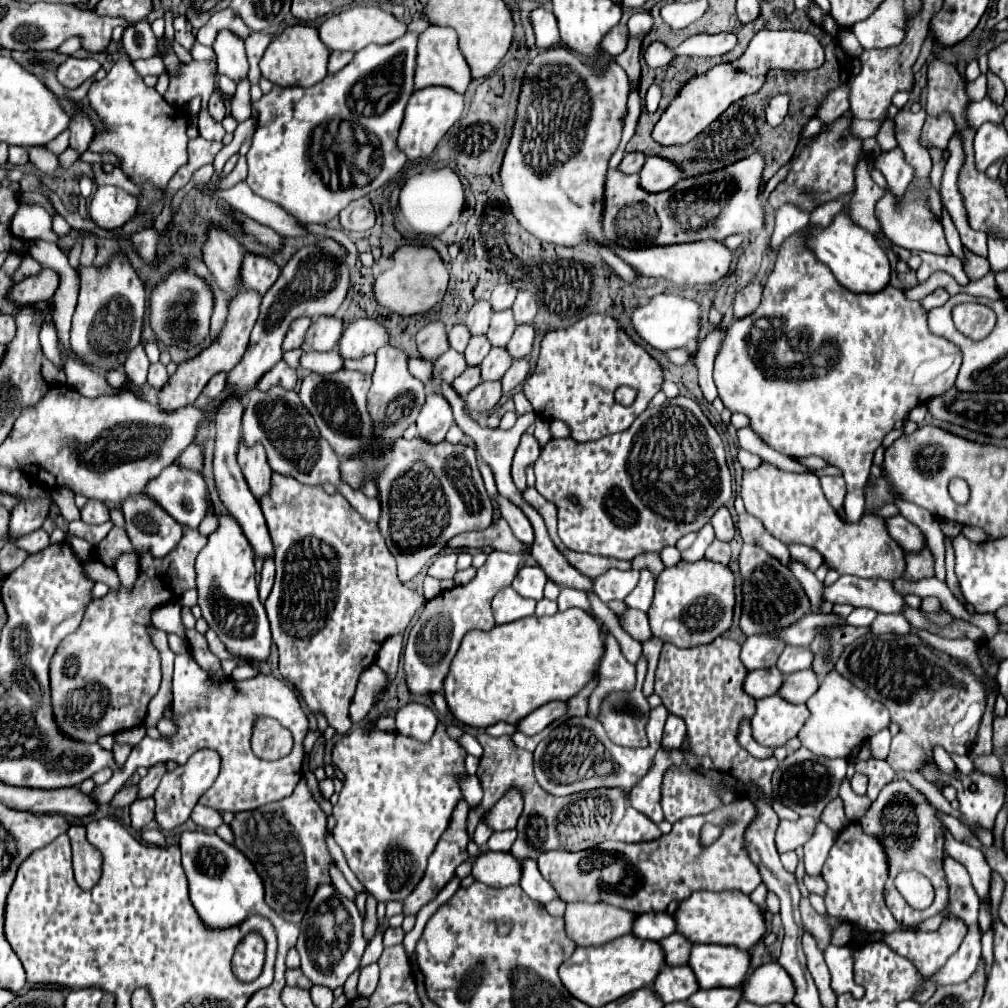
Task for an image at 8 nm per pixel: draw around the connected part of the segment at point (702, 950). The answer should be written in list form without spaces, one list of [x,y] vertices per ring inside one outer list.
[[[695,944],[689,956],[689,968],[697,976],[703,990],[709,988],[737,988],[749,972],[751,956],[735,946]]]

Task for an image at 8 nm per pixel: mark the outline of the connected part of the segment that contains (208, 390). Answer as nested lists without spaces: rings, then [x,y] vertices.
[[[225,372],[215,374],[215,376],[207,382],[203,394],[205,394],[207,398],[215,398],[215,396],[219,396],[219,394],[223,392],[223,388],[225,388],[225,382],[227,382],[227,374],[225,374]]]

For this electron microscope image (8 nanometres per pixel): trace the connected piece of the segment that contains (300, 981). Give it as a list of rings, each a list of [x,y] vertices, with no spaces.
[[[299,968],[287,970],[285,976],[287,976],[287,984],[289,984],[289,986],[299,986],[299,988],[305,988],[305,990],[309,990],[309,988],[313,986],[311,980],[309,980],[309,978],[299,970]]]

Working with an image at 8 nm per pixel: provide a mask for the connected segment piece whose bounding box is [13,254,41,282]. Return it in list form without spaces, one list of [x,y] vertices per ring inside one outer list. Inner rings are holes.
[[[27,254],[27,256],[23,256],[23,260],[21,260],[17,272],[13,272],[13,282],[21,282],[23,278],[37,274],[39,270],[41,270],[41,264],[39,264],[37,260],[33,260],[33,258]]]

